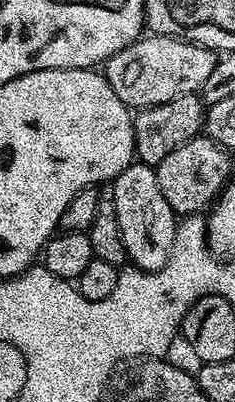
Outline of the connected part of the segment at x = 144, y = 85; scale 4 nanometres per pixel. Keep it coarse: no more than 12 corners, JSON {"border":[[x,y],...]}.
{"border":[[149,33],[105,60],[130,109],[200,92],[218,52]]}

